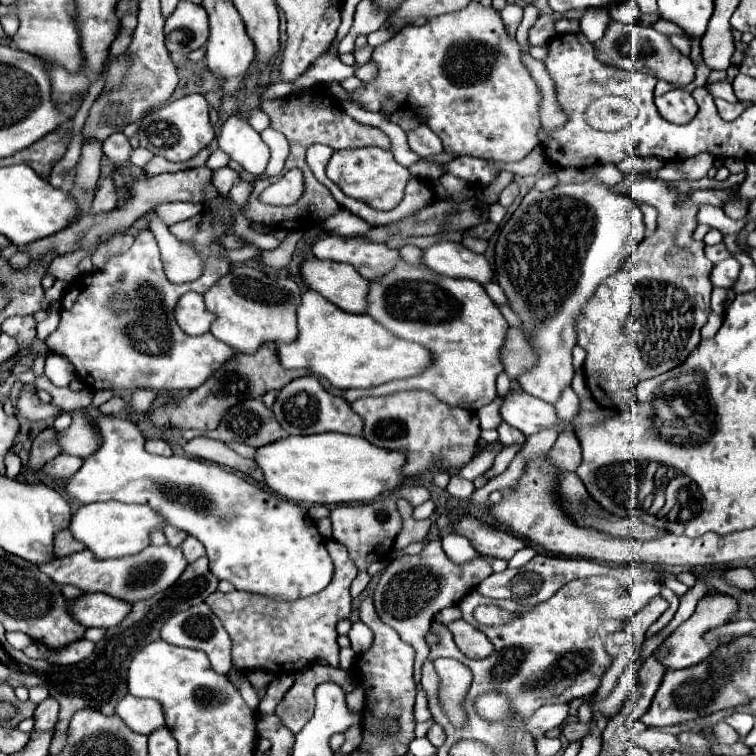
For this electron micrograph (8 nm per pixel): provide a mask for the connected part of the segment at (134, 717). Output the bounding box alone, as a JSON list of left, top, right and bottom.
[114,695,164,735]

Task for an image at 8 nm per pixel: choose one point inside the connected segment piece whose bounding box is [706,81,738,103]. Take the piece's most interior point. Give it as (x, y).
(724, 90)

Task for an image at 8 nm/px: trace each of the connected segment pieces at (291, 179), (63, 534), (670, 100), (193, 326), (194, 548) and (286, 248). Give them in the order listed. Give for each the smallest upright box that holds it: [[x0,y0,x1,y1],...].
[[260,169,304,207],[54,529,84,557],[656,89,698,125],[174,293,214,335],[180,537,206,563],[260,231,302,267]]

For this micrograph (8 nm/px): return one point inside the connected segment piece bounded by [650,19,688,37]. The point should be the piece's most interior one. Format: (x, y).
(666, 27)

